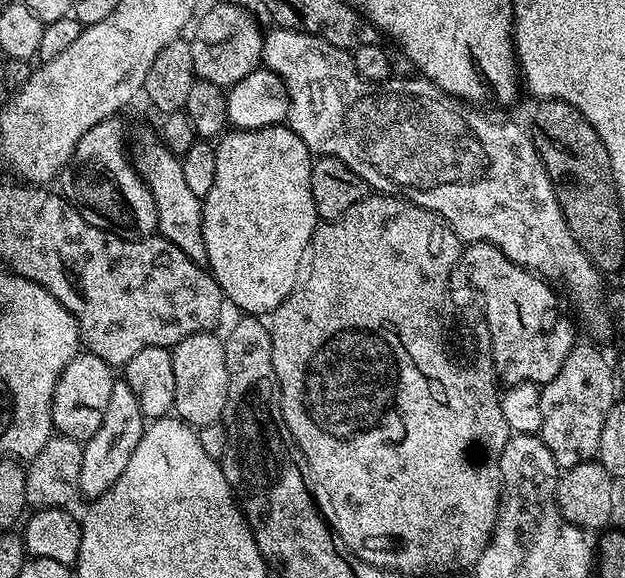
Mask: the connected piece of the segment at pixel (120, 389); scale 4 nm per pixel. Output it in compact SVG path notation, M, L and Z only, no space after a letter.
M122 378L113 379L110 402L106 405L106 414L102 414L102 426L98 426L92 437L82 444L82 474L78 474L81 497L88 496L89 501L97 500L111 490L118 478L122 478L130 462L130 454L134 454L145 427L146 417L138 406L138 398L134 398L134 390L130 390L130 386Z

